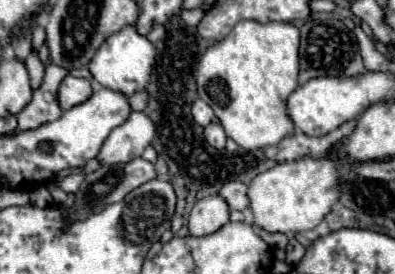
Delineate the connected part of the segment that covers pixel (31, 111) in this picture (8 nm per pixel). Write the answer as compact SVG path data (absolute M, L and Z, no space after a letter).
M46 64L46 74L40 88L34 90L30 104L18 114L18 130L30 130L44 122L52 122L60 116L56 92L64 76L66 68L60 68L56 64Z

